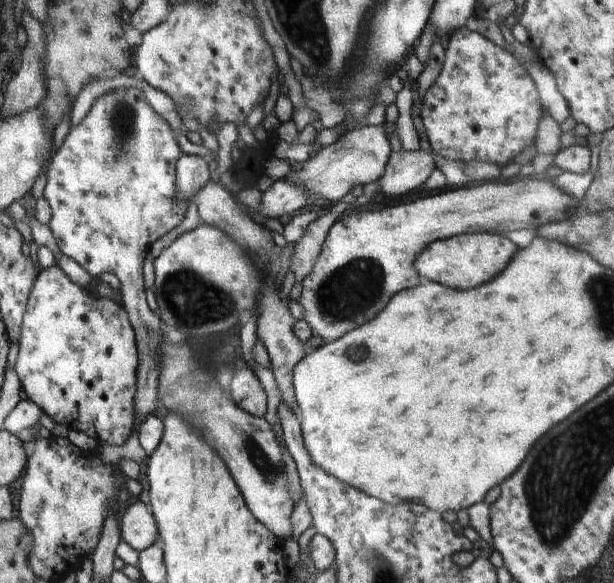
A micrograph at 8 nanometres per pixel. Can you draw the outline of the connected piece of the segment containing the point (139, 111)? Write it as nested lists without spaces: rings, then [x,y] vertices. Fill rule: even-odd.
[[[118,88],[95,100],[83,121],[70,131],[47,172],[45,198],[53,209],[53,220],[49,225],[63,254],[77,261],[93,277],[100,278],[102,274],[112,272],[122,283],[122,294],[132,325],[138,333],[141,353],[135,413],[137,424],[143,424],[151,415],[163,412],[160,386],[164,321],[149,304],[144,264],[150,248],[184,220],[192,201],[177,195],[181,149],[172,131],[168,120],[154,106],[150,106],[144,90]]]

